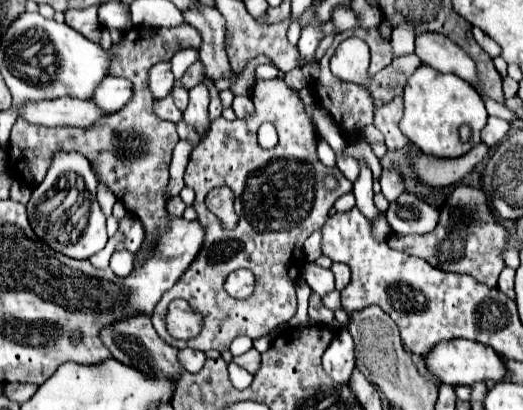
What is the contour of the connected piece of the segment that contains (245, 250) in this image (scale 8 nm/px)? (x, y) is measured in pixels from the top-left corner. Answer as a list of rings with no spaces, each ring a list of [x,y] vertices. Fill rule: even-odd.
[[[255,79],[251,91],[251,99],[255,102],[255,115],[247,121],[227,121],[227,119],[215,119],[209,133],[201,139],[201,143],[193,149],[187,169],[185,169],[185,185],[189,185],[195,191],[195,203],[193,209],[197,211],[197,221],[203,225],[205,229],[205,241],[201,251],[197,253],[195,261],[189,265],[189,269],[181,275],[181,279],[163,295],[163,299],[157,303],[155,311],[153,311],[153,327],[157,329],[159,337],[169,343],[171,347],[183,349],[185,345],[197,351],[227,351],[231,341],[239,335],[247,335],[251,339],[259,339],[263,335],[267,335],[273,327],[287,323],[297,309],[297,299],[295,299],[295,281],[289,277],[289,267],[293,265],[293,257],[295,257],[295,249],[297,245],[301,247],[305,243],[305,239],[321,229],[327,221],[327,213],[333,207],[333,203],[337,201],[337,197],[341,197],[343,193],[351,193],[353,183],[349,179],[345,179],[345,175],[339,169],[331,169],[325,167],[315,151],[315,129],[311,127],[311,121],[305,113],[305,105],[299,99],[297,91],[293,91],[291,87],[285,85],[283,79],[273,79],[273,81],[265,81],[265,79]],[[263,121],[269,121],[275,125],[277,133],[279,133],[279,145],[275,149],[263,149],[257,143],[257,129]],[[331,173],[337,177],[339,187],[329,193],[323,189],[323,175]],[[227,183],[233,193],[235,193],[235,211],[239,215],[239,225],[233,231],[225,231],[219,223],[219,219],[205,207],[205,195],[207,191],[219,187]],[[237,269],[251,269],[257,275],[257,293],[247,299],[247,301],[235,301],[231,299],[225,291],[223,291],[223,283],[227,279],[227,275],[231,271]],[[183,297],[189,301],[189,305],[193,305],[199,313],[203,313],[203,331],[199,337],[191,339],[191,341],[177,341],[173,339],[167,331],[165,331],[165,323],[163,323],[163,313],[167,313],[167,305],[177,299]]]

